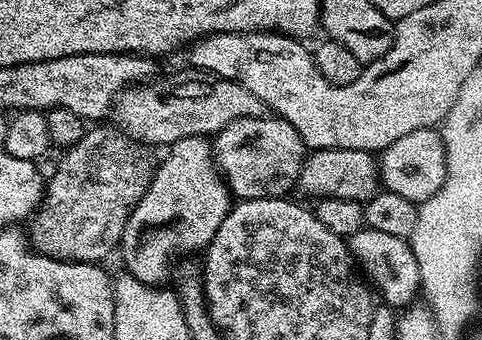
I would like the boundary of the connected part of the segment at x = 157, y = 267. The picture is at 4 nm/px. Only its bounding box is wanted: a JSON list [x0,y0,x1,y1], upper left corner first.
[119,138,231,286]

